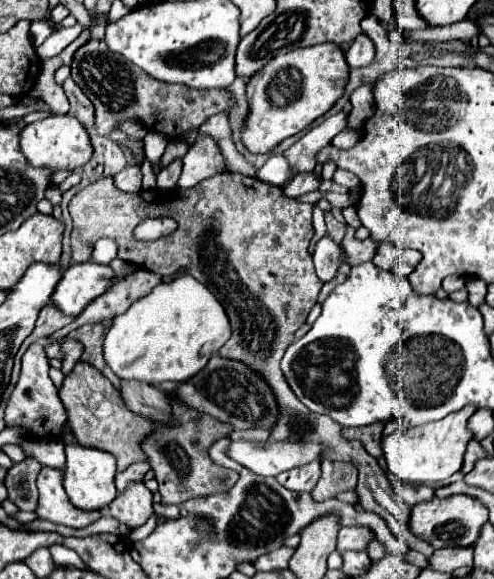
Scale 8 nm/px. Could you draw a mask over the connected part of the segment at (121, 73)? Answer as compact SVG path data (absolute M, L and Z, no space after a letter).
M91 39L79 49L79 61L71 63L71 79L81 87L95 107L95 126L99 135L110 134L125 119L139 117L147 127L153 127L167 137L181 137L185 131L203 125L211 115L231 107L225 89L197 91L185 85L169 85L145 75L131 65L123 55L111 53L105 41Z

